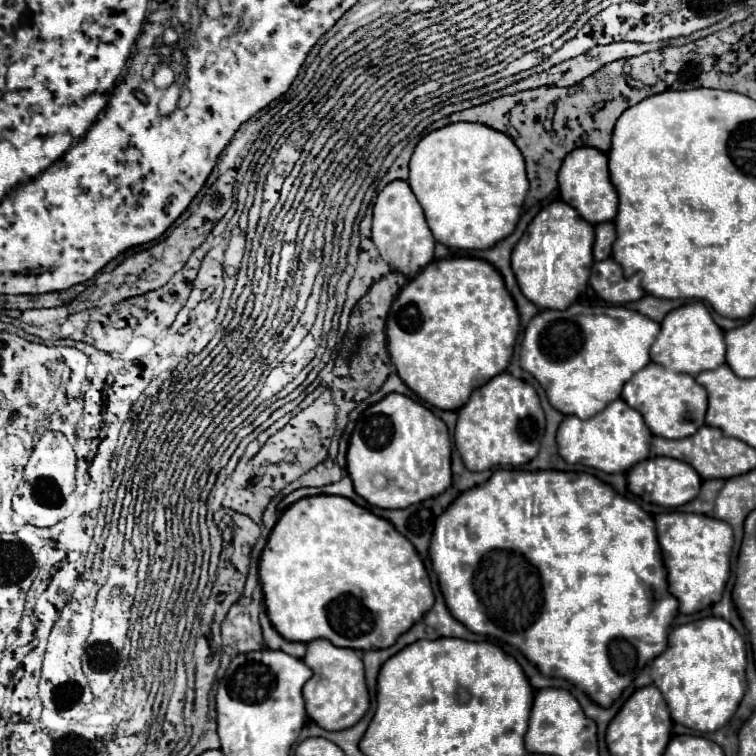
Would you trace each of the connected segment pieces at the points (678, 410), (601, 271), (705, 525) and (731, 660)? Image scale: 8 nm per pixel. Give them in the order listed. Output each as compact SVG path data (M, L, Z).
M650 362L640 372L636 372L622 390L622 400L636 408L652 434L662 438L686 438L692 436L700 426L704 426L704 414L708 408L706 390L690 374L666 370L660 364Z
M612 258L592 264L590 284L596 294L610 304L626 304L644 296L644 290L640 286L640 274L626 278L620 264L616 264L616 260Z
M664 512L656 514L654 520L664 568L668 572L668 590L680 602L680 612L694 614L716 604L730 576L732 528L724 524L724 520L688 512Z
M718 616L676 626L668 636L668 650L652 660L650 676L660 688L674 722L698 732L722 728L736 712L746 690L746 648L730 622Z

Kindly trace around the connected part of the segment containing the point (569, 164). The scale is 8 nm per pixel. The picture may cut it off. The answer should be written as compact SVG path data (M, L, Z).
M584 146L584 148L572 150L564 158L564 164L558 174L558 184L560 184L560 198L566 204L572 204L572 208L576 208L580 212L580 216L584 216L584 220L588 220L590 224L600 224L600 222L612 220L616 216L618 192L610 180L608 156L604 152L600 152L598 148Z

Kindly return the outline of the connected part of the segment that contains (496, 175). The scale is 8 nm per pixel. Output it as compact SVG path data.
M452 122L426 134L410 158L410 188L424 208L434 238L448 248L490 248L516 228L528 192L522 152L516 144L474 122Z

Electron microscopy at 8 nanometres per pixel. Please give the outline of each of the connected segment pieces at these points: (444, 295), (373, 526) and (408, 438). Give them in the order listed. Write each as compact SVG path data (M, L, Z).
M442 258L442 260L434 260L428 266L424 266L414 278L408 280L408 284L400 290L400 294L394 298L390 314L388 314L388 322L386 322L386 336L388 336L388 352L392 358L392 364L396 366L398 376L404 380L404 384L416 392L422 400L426 400L428 404L442 408L442 410L458 410L468 402L468 396L472 394L472 390L478 384L486 384L492 376L500 374L506 370L510 358L512 358L512 348L516 342L520 330L520 320L518 320L518 310L516 304L510 296L510 292L504 288L504 280L500 276L500 272L496 268L492 268L492 264L488 264L486 260L478 260L478 258Z
M310 496L294 502L276 522L260 556L260 584L272 626L292 642L326 638L354 650L388 648L434 604L426 568L404 536L384 518L344 496Z
M388 394L368 406L350 436L348 474L354 490L378 508L408 508L442 494L450 486L450 436L446 424L420 402Z

